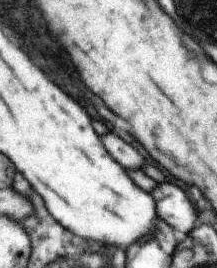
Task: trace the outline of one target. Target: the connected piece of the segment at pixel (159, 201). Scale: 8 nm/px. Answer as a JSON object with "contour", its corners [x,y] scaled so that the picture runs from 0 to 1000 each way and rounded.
{"contour":[[[728,687],[700,709],[700,746],[719,799],[760,828],[779,862],[811,858],[866,873],[908,836],[908,795],[857,724],[802,687]]]}

